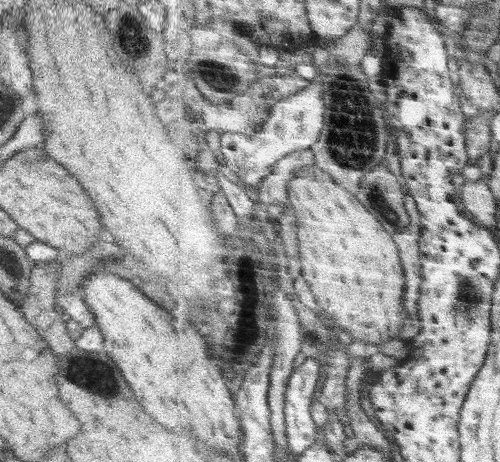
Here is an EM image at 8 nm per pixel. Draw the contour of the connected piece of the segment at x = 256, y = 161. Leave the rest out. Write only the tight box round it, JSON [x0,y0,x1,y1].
[214,72,328,186]

